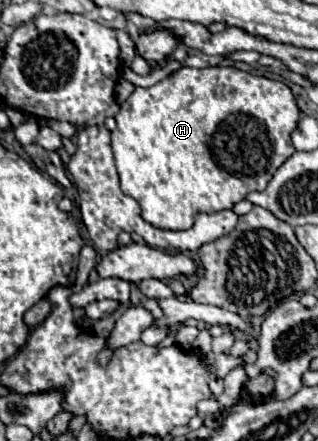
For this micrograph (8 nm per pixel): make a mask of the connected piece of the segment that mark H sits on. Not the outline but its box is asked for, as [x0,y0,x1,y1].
[112,66,300,230]

